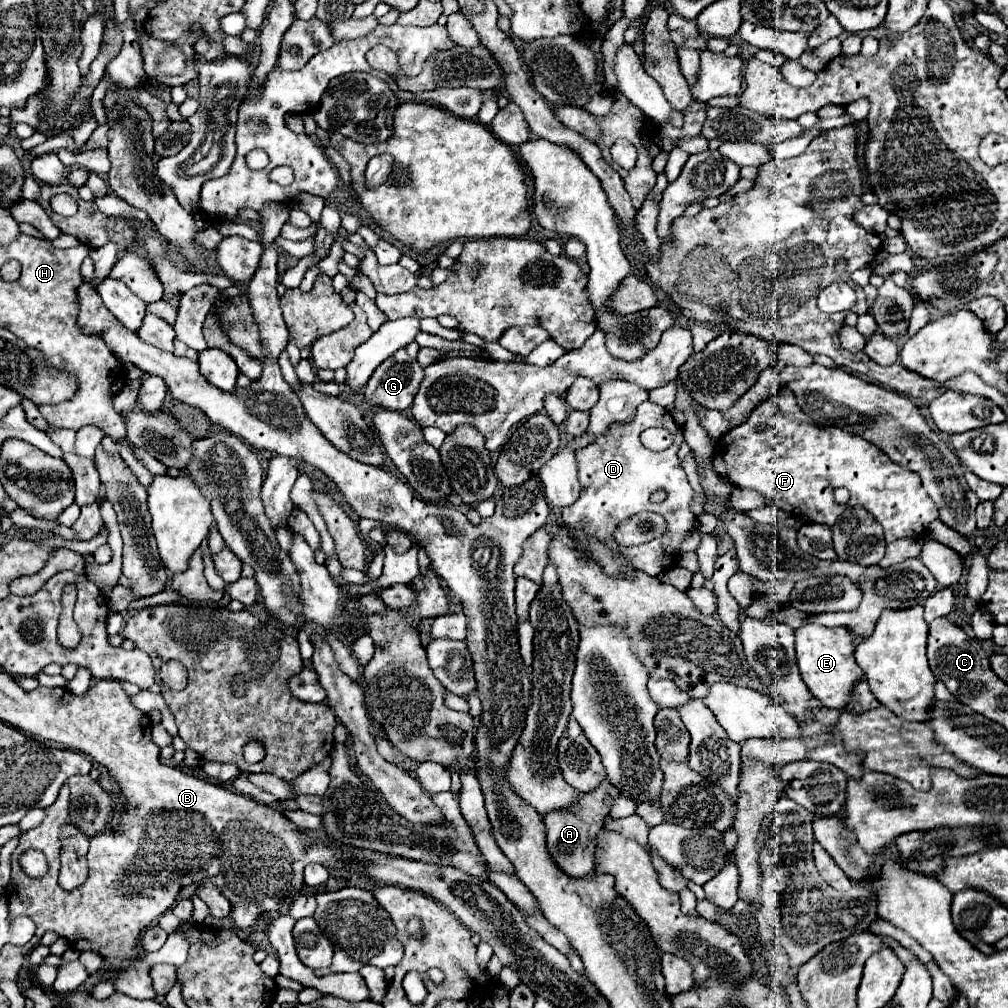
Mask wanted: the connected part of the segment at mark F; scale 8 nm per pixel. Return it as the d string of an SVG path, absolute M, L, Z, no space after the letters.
M787 388L767 396L743 424L717 440L713 470L739 488L757 490L777 508L795 508L811 522L827 526L833 526L839 518L833 490L845 486L851 498L843 510L853 506L869 510L883 526L887 544L899 538L923 538L929 524L937 518L937 506L923 490L915 472L897 466L885 452L857 434L811 424Z

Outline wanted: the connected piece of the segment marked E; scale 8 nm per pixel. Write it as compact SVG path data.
M809 622L809 624L795 630L795 652L797 652L797 666L799 666L799 672L801 672L801 678L803 678L805 686L809 688L809 692L817 700L821 700L827 708L843 708L843 706L847 706L853 684L863 676L863 670L857 666L855 658L853 658L855 634L851 630L845 630L845 626L827 628L827 626Z

